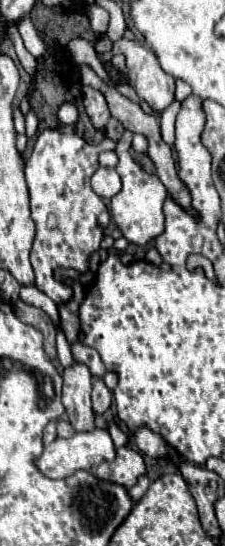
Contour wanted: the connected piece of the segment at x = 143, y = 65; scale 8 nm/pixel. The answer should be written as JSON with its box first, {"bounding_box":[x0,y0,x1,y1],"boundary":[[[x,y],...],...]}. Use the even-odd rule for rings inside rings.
{"bounding_box":[112,41,176,113],"boundary":[[[116,41],[112,53],[124,53],[126,65],[132,75],[132,85],[142,101],[146,101],[154,113],[162,113],[174,103],[176,83],[170,75],[164,75],[156,55],[138,41]]]}

